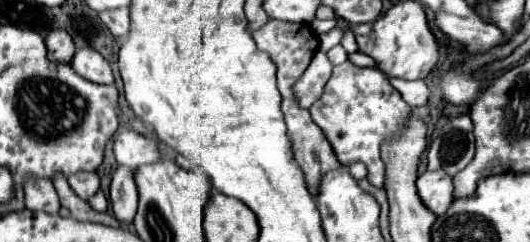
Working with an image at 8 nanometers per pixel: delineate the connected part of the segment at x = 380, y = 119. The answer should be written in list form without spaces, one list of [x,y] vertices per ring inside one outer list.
[[[350,61],[334,67],[322,97],[310,107],[314,123],[328,137],[338,161],[346,165],[362,161],[368,167],[368,183],[376,189],[386,189],[386,165],[380,147],[384,141],[400,135],[410,111],[410,105],[390,85],[384,73],[374,67],[356,67]]]

